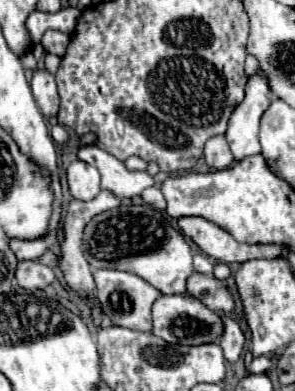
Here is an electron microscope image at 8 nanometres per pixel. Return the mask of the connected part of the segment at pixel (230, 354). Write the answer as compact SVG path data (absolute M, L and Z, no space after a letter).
M223 317L223 323L225 323L225 333L221 337L221 349L225 353L225 359L233 363L241 357L241 351L245 345L245 335L243 335L241 327L237 325L237 321Z

